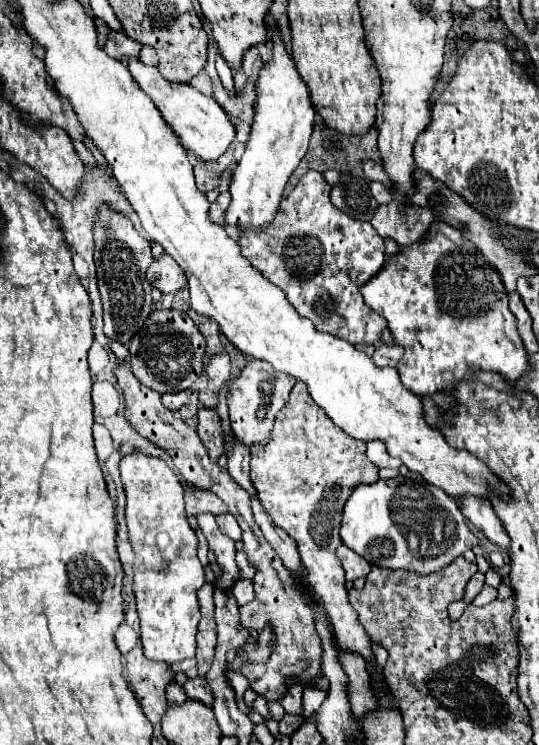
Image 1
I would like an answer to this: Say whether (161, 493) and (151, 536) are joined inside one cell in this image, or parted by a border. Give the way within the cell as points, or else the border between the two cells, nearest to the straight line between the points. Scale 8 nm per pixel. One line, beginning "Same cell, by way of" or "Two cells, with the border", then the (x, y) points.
Same cell, by way of (163, 528), (151, 534)

